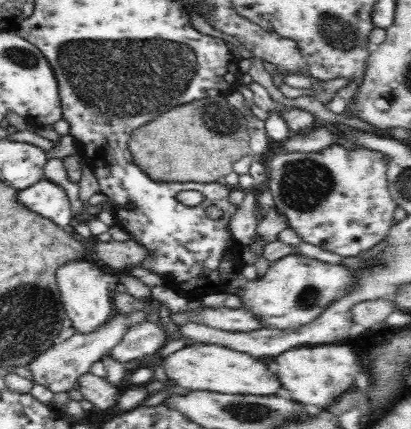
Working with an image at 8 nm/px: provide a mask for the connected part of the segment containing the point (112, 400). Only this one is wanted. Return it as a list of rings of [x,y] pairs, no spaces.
[[[91,373],[83,375],[77,381],[76,389],[97,408],[110,411],[115,408],[122,393],[121,388],[113,386],[106,379],[96,377]]]

